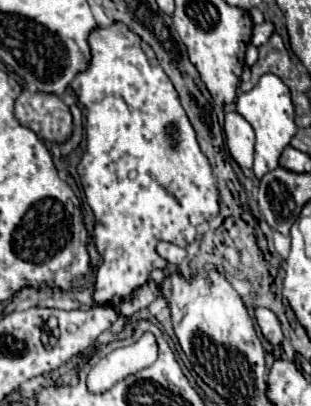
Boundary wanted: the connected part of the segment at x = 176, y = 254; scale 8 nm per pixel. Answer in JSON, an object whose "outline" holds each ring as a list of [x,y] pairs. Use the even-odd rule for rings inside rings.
{"outline":[[[160,241],[158,247],[156,247],[158,255],[164,257],[170,265],[180,265],[184,259],[186,259],[186,249],[174,245],[174,243],[166,243],[166,241]]]}

